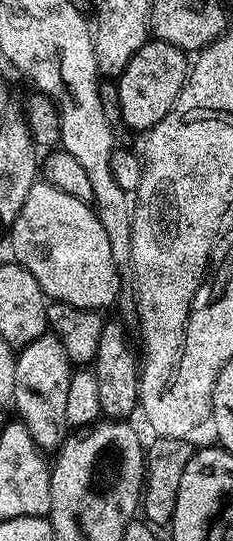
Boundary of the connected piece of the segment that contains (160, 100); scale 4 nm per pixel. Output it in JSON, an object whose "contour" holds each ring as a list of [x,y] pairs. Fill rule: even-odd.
{"contour":[[[147,40],[146,44],[132,55],[128,67],[117,78],[119,89],[120,121],[130,129],[149,131],[168,111],[173,109],[180,91],[186,85],[188,76],[188,57],[183,50],[166,41]]]}

